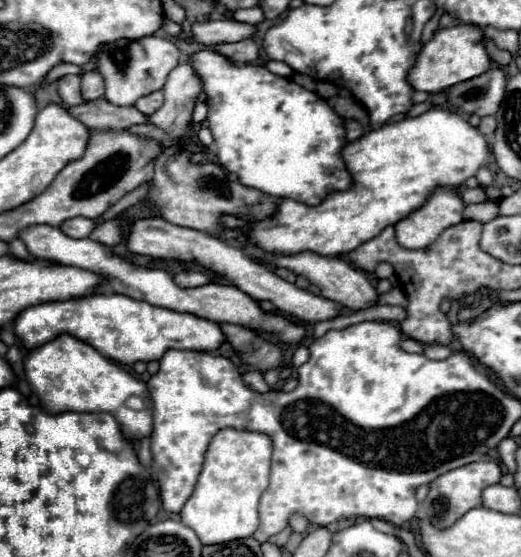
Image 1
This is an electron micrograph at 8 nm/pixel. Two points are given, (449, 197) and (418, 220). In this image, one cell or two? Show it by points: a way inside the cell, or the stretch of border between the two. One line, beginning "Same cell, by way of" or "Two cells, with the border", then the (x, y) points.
Same cell, by way of (431, 205)

